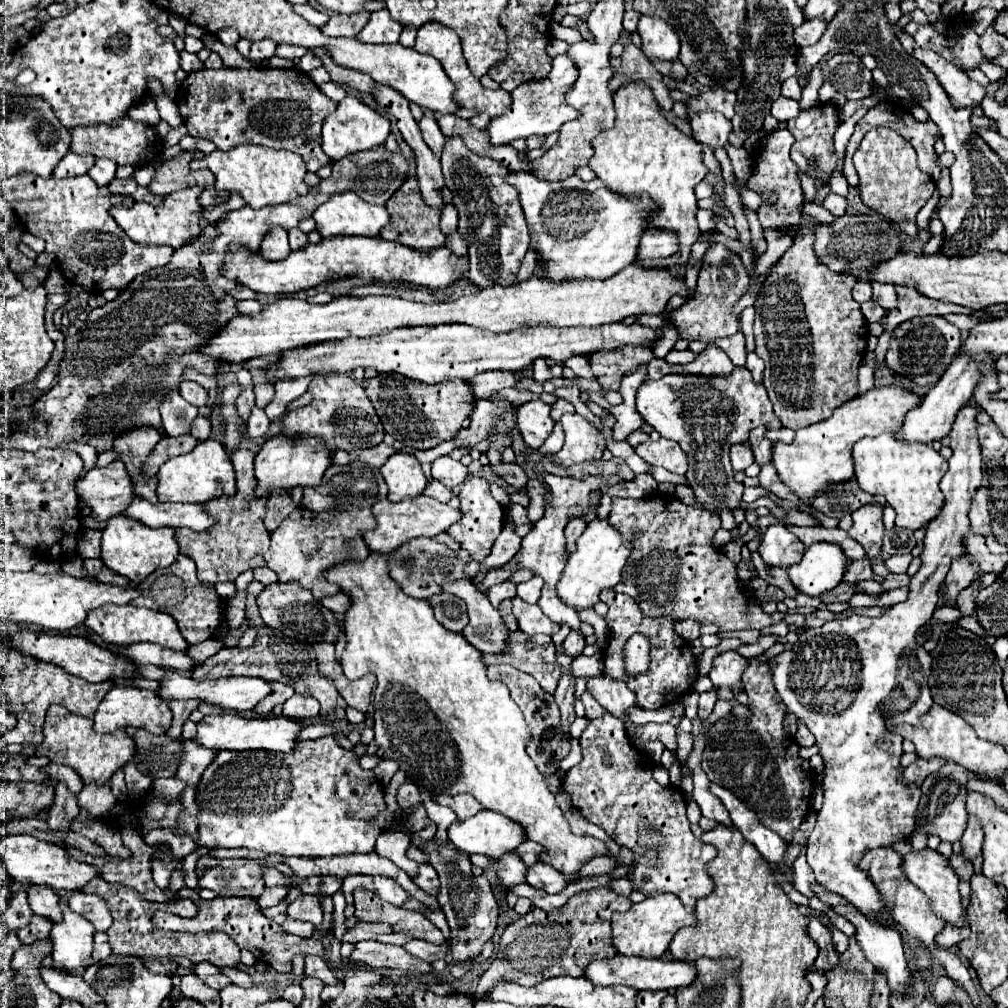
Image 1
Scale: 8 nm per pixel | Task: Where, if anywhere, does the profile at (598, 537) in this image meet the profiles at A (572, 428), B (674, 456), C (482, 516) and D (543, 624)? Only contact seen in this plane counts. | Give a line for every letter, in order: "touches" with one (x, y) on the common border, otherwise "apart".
A: apart
B: apart
C: apart
D: apart

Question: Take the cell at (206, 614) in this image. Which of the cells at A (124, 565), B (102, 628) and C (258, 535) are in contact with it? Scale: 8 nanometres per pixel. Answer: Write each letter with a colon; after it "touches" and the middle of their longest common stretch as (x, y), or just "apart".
A: touches (156, 569)
B: touches (167, 613)
C: touches (196, 569)

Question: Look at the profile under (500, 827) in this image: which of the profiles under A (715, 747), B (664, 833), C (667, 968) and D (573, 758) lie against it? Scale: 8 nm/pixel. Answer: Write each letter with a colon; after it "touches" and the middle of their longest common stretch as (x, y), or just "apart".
A: apart
B: apart
C: apart
D: apart

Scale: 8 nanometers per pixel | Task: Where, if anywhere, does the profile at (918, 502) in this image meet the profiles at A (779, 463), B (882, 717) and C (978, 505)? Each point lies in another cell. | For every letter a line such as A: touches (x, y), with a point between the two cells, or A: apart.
A: touches (860, 439)
B: touches (942, 494)
C: apart

